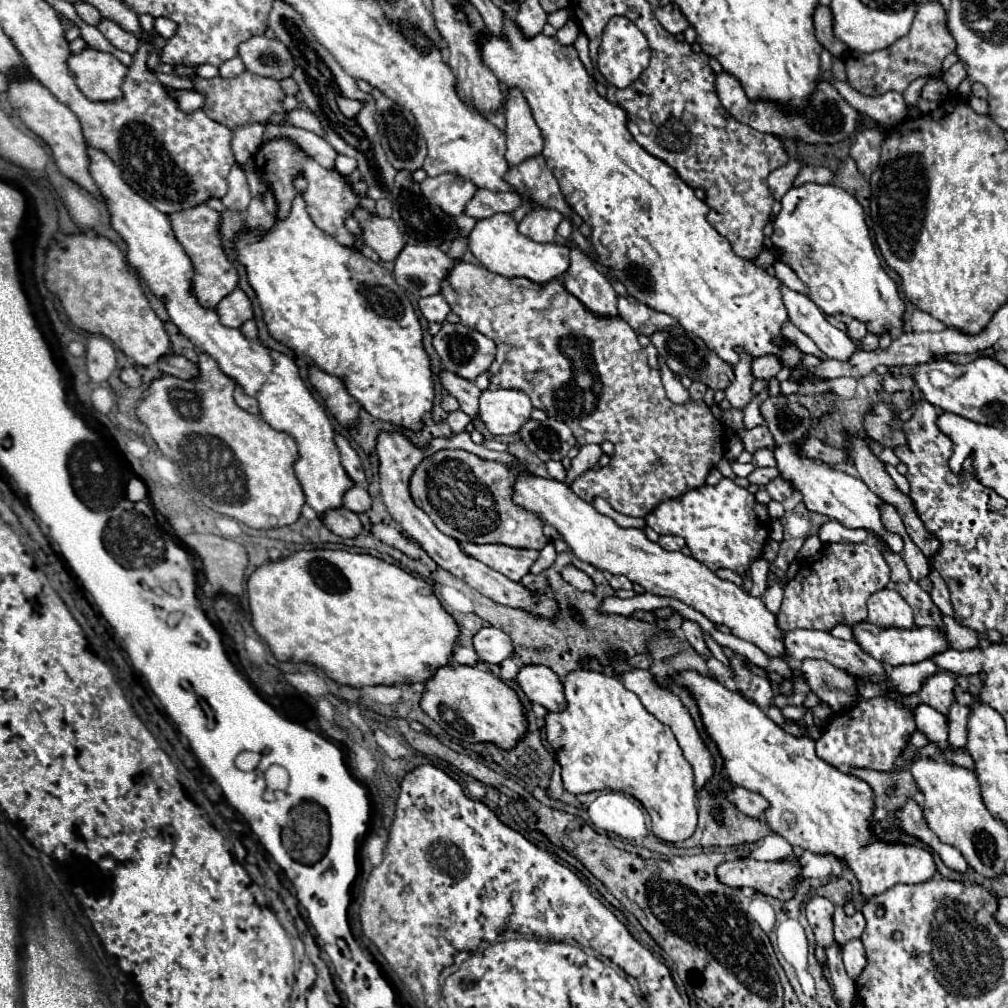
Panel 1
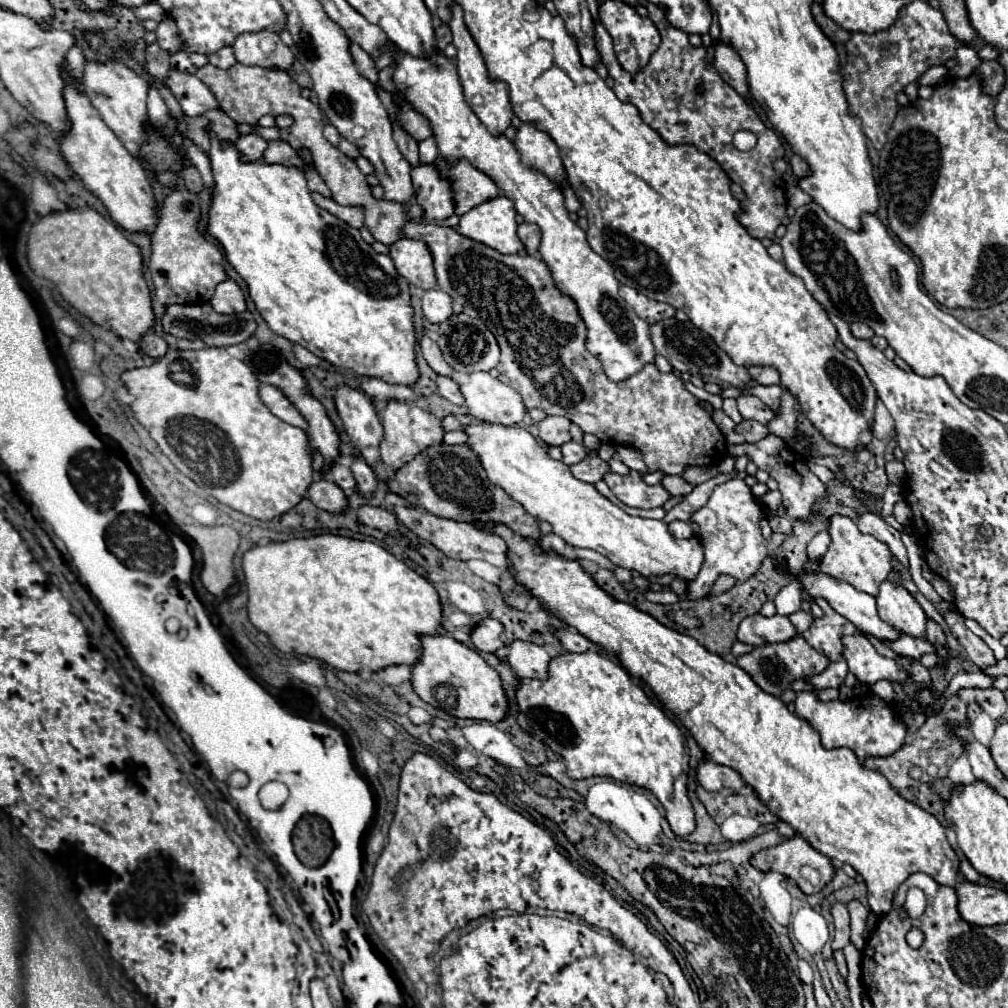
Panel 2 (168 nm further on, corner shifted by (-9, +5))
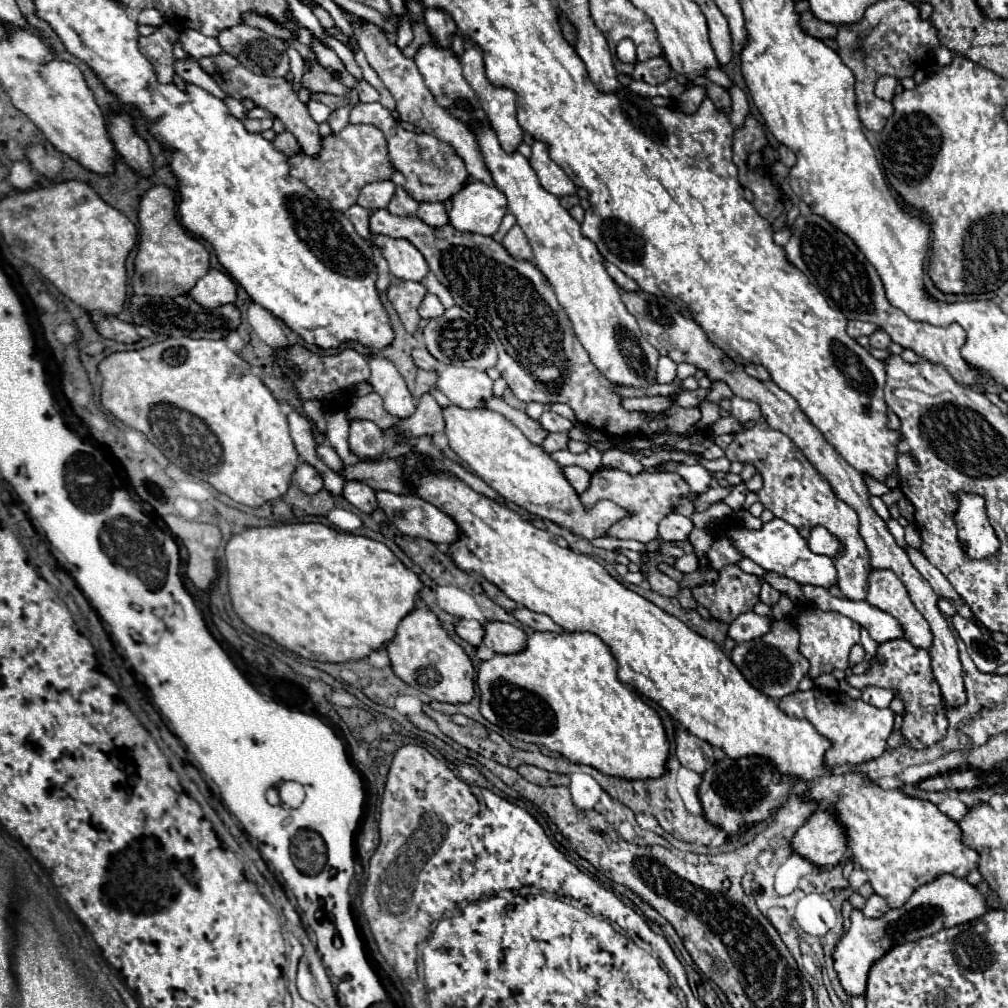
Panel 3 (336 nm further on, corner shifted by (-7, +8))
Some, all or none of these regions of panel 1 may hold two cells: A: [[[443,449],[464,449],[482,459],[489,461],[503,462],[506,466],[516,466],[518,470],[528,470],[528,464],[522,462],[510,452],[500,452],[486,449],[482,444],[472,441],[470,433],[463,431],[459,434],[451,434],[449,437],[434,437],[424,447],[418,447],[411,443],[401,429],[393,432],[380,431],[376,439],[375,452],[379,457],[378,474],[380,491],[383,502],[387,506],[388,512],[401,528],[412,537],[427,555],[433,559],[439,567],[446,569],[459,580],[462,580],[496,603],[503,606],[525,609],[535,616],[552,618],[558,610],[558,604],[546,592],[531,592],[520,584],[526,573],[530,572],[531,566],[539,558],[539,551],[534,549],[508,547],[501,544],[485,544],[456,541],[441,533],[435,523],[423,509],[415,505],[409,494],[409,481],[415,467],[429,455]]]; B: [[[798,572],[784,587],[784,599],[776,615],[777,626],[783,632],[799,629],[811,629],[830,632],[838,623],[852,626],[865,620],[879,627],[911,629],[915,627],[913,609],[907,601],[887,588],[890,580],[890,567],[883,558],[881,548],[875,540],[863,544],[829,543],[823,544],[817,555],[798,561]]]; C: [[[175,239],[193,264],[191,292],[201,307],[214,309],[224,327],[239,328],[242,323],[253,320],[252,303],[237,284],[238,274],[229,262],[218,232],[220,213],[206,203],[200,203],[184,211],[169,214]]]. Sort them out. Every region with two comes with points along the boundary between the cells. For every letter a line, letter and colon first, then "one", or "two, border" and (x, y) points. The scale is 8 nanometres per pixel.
A: two, border (458, 542), (458, 545), (466, 554), (499, 570), (508, 578), (519, 582)
B: two, border (886, 588), (883, 587), (877, 590), (866, 601), (866, 619)
C: two, border (236, 287), (214, 307), (214, 310)

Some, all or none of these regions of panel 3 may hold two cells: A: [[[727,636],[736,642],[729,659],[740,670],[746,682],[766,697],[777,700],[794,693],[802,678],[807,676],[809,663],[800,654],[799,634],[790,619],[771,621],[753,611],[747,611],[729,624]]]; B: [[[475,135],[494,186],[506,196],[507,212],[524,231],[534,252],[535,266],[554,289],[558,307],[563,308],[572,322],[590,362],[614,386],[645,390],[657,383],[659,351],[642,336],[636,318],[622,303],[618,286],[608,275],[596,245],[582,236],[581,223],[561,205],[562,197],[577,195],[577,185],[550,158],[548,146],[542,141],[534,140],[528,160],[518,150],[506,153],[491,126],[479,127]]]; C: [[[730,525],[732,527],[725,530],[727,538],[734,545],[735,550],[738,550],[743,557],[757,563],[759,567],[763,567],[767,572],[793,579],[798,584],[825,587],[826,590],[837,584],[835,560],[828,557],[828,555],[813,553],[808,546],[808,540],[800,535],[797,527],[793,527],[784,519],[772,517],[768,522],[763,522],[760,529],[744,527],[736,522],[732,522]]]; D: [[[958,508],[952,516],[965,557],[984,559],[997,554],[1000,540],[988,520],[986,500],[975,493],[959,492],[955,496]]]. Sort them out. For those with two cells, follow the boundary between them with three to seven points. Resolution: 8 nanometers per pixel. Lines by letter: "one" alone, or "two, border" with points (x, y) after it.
A: two, border (772, 621), (769, 629), (764, 634), (736, 644)
B: two, border (529, 160), (529, 164), (535, 171), (539, 182), (547, 190), (560, 198)
C: one
D: one

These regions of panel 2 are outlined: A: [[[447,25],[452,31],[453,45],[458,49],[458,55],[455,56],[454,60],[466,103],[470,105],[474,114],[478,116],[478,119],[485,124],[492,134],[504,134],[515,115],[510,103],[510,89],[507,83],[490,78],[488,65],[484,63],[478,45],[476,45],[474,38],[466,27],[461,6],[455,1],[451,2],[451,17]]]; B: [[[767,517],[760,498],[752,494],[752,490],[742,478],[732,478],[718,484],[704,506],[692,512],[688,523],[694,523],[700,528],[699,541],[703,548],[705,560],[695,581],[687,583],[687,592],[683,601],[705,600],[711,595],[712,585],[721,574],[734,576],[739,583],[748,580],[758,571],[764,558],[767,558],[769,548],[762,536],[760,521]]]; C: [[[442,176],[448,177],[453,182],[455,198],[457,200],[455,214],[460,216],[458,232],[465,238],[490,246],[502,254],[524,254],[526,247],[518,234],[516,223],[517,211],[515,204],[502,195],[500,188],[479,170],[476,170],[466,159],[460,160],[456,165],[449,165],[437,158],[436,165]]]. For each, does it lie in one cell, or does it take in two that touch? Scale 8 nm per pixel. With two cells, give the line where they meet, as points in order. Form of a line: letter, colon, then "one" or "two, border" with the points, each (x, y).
A: one
B: one
C: two, border (502, 196), (498, 195), (488, 199), (471, 208), (460, 217)

